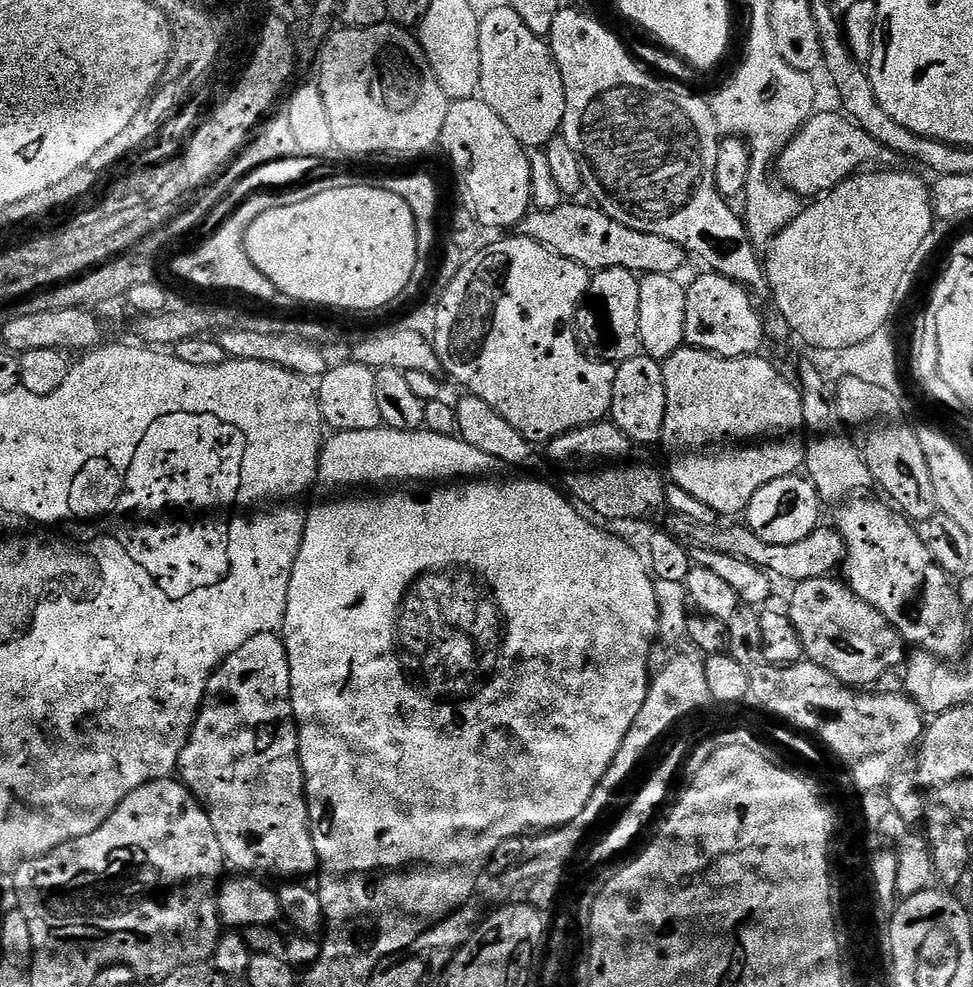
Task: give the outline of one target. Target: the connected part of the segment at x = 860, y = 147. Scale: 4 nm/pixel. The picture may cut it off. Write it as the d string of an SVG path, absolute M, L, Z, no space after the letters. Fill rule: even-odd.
M820 113L809 116L808 121L800 128L791 142L780 152L780 158L774 165L775 175L779 183L787 188L789 192L796 193L801 198L816 198L821 194L837 188L843 180L849 176L857 175L861 170L867 169L880 156L881 165L888 166L894 160L894 153L883 148L866 132L859 127L848 116L841 113Z

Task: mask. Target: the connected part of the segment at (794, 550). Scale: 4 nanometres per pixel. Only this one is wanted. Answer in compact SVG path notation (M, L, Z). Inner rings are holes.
M669 515L667 517L666 531L676 540L691 542L693 545L701 548L708 548L712 552L721 552L730 558L742 558L746 562L750 562L754 566L758 566L763 572L767 572L769 576L777 581L789 580L789 585L795 586L802 582L810 582L814 578L822 578L823 576L832 576L833 573L843 565L844 562L844 539L840 537L840 533L832 526L821 526L815 528L810 534L806 534L806 538L801 538L798 542L790 542L789 544L771 544L770 542L762 542L762 538L758 538L758 534L751 532L743 523L732 524L736 522L728 522L725 528L721 526L709 526L707 524L695 524L685 516Z

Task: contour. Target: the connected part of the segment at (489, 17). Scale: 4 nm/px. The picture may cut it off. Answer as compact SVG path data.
M510 7L481 15L478 50L482 58L479 95L506 122L525 149L540 150L557 139L564 126L566 90L547 39L534 34Z

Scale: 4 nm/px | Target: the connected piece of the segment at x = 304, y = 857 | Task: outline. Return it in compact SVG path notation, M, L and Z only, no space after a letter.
M277 633L258 634L230 658L226 658L208 679L200 713L188 735L180 755L179 779L200 801L200 805L218 834L222 854L244 874L273 872L280 878L304 878L307 872L318 868L314 838L308 829L308 803L304 793L304 775L300 765L300 732L292 717L290 694L290 666L283 639Z

